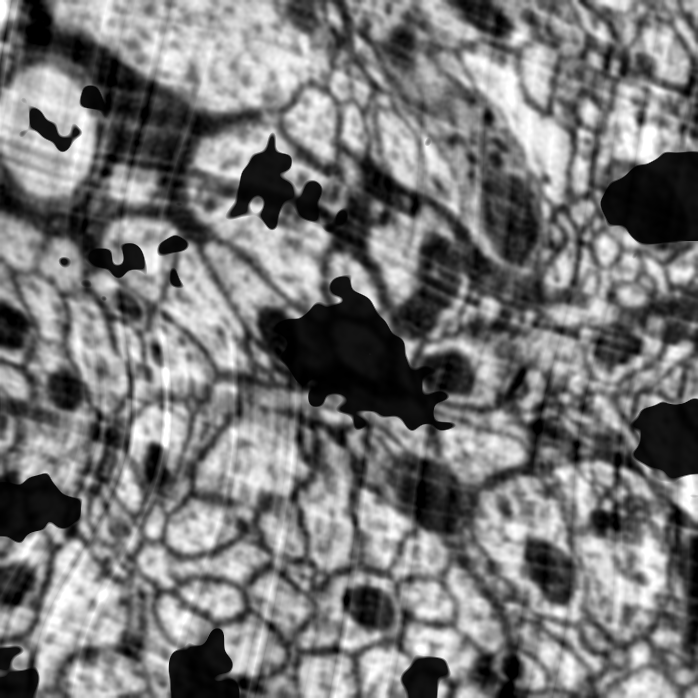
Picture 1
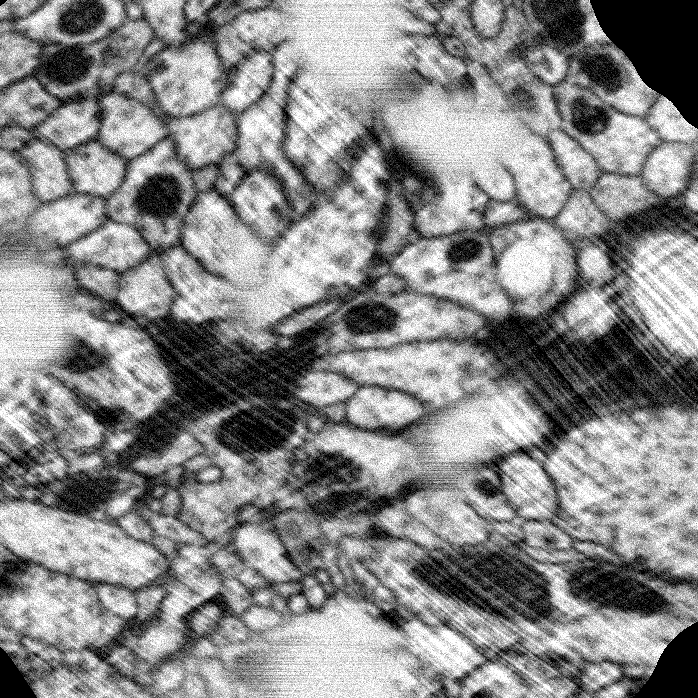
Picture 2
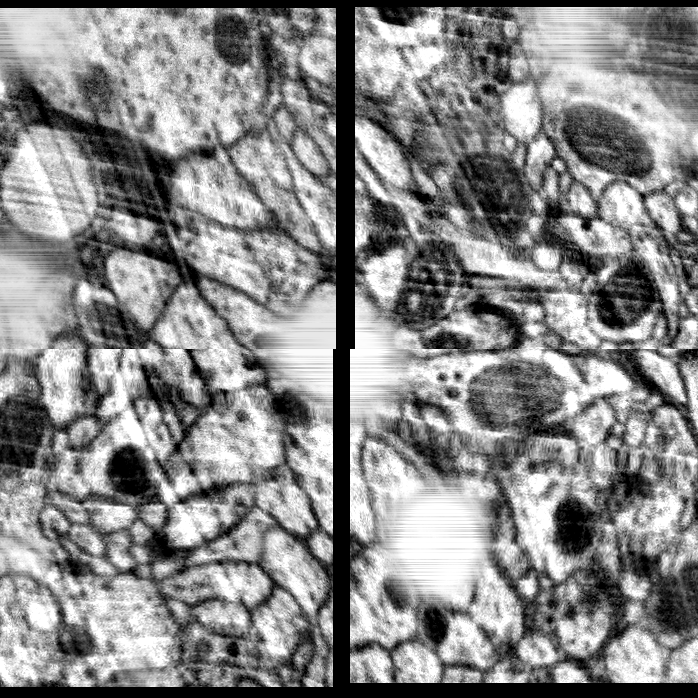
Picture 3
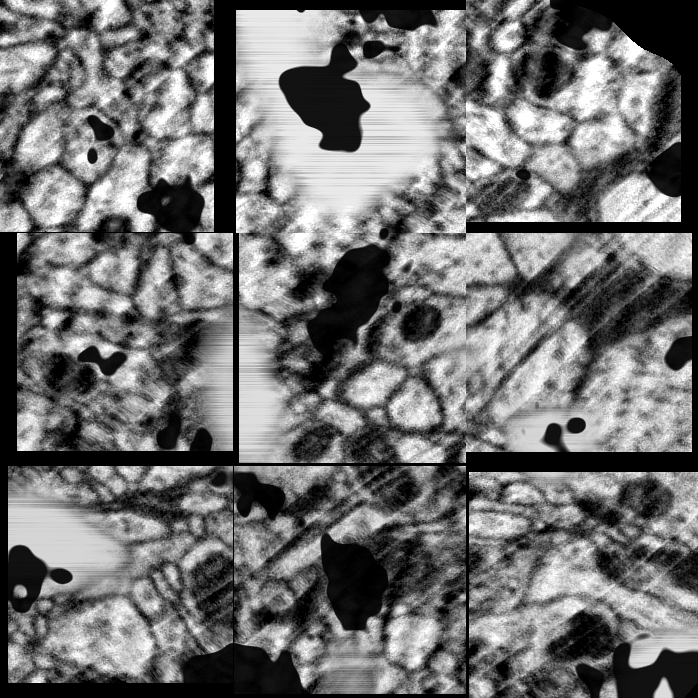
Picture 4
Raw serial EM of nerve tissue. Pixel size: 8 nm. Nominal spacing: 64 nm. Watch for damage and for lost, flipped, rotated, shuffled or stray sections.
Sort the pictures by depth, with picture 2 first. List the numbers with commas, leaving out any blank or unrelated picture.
2, 1, 4, 3

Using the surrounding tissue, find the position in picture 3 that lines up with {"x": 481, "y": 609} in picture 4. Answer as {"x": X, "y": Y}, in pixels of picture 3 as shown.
{"x": 456, "y": 91}

